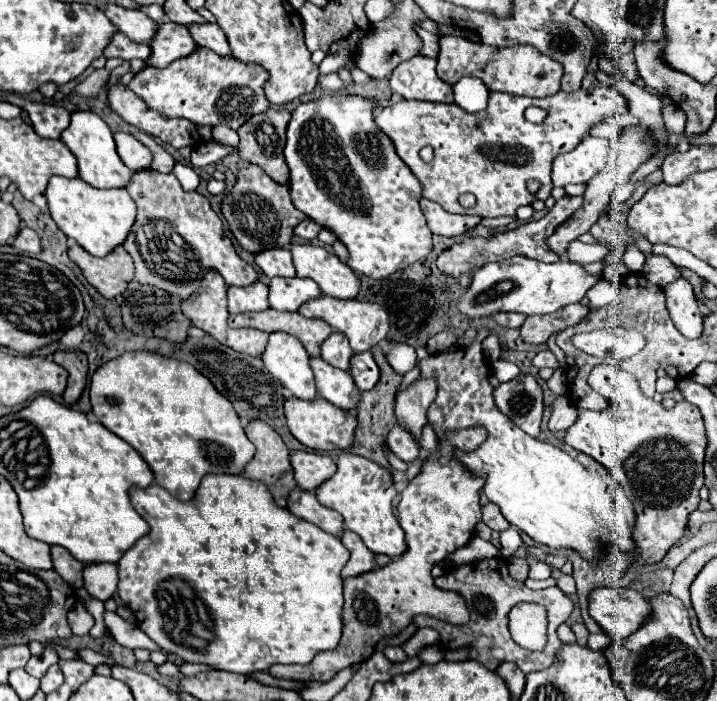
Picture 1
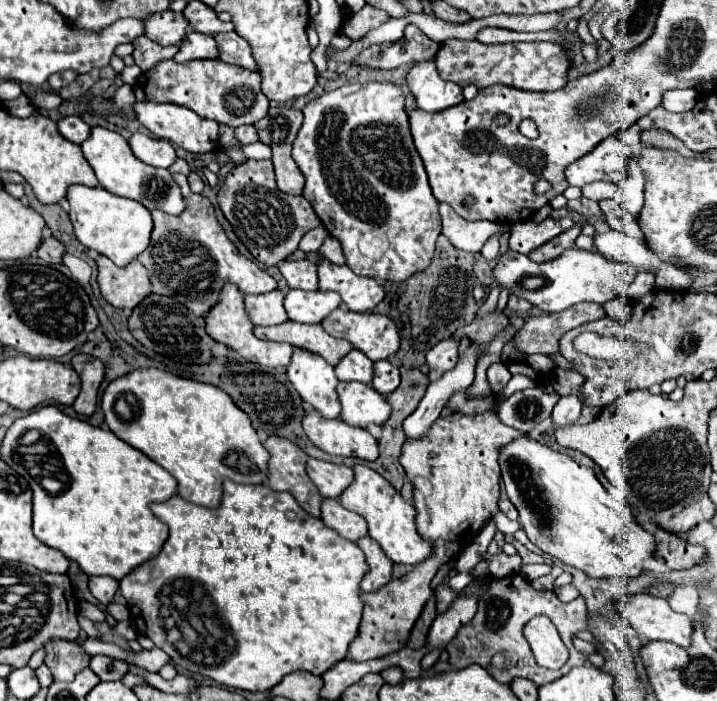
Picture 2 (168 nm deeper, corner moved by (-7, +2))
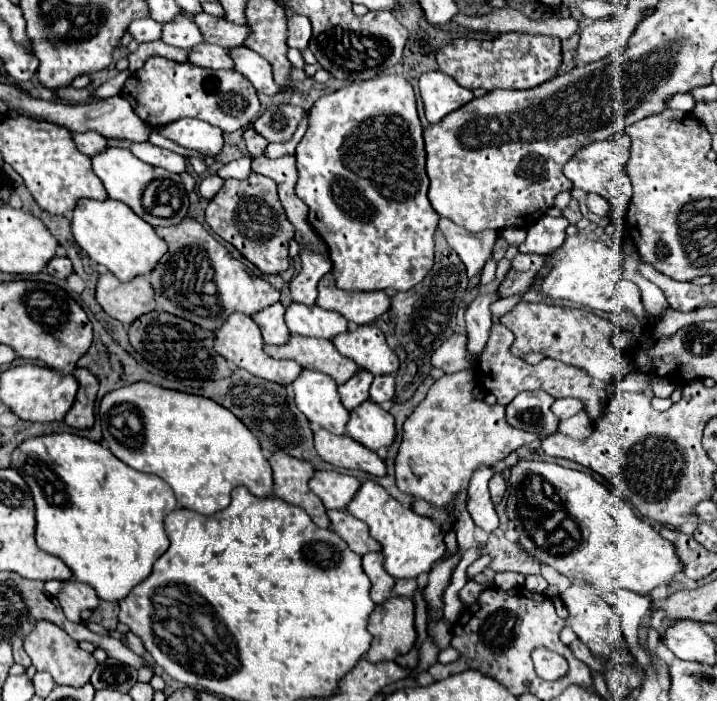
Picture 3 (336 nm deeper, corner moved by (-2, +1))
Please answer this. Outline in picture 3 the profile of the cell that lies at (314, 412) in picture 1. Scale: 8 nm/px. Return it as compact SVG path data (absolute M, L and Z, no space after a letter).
M316 429L314 447L326 463L332 463L336 467L360 469L376 477L382 477L386 473L384 461L374 451L348 435L334 435L326 429Z

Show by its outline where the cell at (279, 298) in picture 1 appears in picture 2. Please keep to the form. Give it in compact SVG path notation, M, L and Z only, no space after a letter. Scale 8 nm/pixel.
M289 290L285 298L285 310L289 320L301 324L321 324L333 310L341 306L339 294L333 292L305 292L305 290Z

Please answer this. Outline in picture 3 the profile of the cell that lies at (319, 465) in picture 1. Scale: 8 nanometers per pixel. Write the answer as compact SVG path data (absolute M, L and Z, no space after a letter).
M314 471L310 489L322 499L326 509L346 509L350 499L360 489L360 481L338 471Z

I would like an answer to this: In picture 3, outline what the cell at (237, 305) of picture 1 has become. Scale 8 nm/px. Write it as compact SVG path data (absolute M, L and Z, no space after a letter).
M280 301L272 303L270 307L266 307L266 309L258 311L258 313L254 313L252 319L258 323L266 343L280 345L280 343L288 341L290 331L288 331L288 327L284 323L284 305Z

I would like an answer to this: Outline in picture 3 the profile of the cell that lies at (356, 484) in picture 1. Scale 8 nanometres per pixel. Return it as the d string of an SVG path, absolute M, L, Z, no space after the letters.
M372 479L362 481L358 493L348 503L346 511L370 527L370 535L382 545L384 569L396 579L398 577L414 579L422 573L428 573L432 569L432 565L438 559L442 559L442 555L446 551L444 531L442 531L440 523L436 523L434 519L416 515L412 509L404 507L392 495L388 495L388 491L384 491L384 487L380 487Z

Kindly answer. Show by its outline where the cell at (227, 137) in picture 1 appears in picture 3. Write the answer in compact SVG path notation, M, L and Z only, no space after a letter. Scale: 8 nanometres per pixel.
M252 127L244 129L242 137L244 137L244 141L246 141L246 147L248 147L248 151L250 151L250 155L252 155L252 157L258 157L258 155L262 155L264 147L268 145L268 141L264 141L264 139L262 139L262 135L258 135L258 133L256 133Z

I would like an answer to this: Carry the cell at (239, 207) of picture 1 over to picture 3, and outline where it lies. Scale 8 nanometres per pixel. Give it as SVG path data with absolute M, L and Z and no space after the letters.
M250 173L248 179L226 179L222 189L206 207L206 221L214 233L232 243L262 273L282 273L290 265L288 243L294 239L294 225L288 221L276 193L276 183L264 175Z

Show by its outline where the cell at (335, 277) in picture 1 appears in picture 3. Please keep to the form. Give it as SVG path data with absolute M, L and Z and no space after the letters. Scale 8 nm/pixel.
M326 273L318 283L316 303L330 311L340 311L350 323L372 323L378 315L388 311L390 297L386 291L344 291L336 287L332 273Z

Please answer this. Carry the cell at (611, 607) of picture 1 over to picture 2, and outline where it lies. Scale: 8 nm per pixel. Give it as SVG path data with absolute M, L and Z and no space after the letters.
M645 592L635 594L629 602L621 602L621 612L643 642L665 640L677 646L691 646L693 620L673 612L665 598Z

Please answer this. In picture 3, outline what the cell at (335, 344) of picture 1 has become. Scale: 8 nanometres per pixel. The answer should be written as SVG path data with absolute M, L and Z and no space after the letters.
M360 369L356 375L352 375L346 383L342 383L338 387L338 393L340 393L342 403L344 403L346 409L354 409L362 401L368 399L368 389L370 389L372 379L374 379L374 375L370 371Z

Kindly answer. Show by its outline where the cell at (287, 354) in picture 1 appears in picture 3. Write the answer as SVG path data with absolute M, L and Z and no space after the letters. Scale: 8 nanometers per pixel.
M302 369L302 373L292 383L294 399L300 411L316 427L324 427L334 435L346 433L348 411L340 403L336 381L320 371Z

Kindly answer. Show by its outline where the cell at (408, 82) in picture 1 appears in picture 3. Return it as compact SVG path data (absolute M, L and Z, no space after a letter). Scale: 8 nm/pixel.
M442 71L422 73L418 79L418 87L426 109L426 119L430 123L438 123L444 115L474 99L472 91L460 87L452 77L444 75Z

